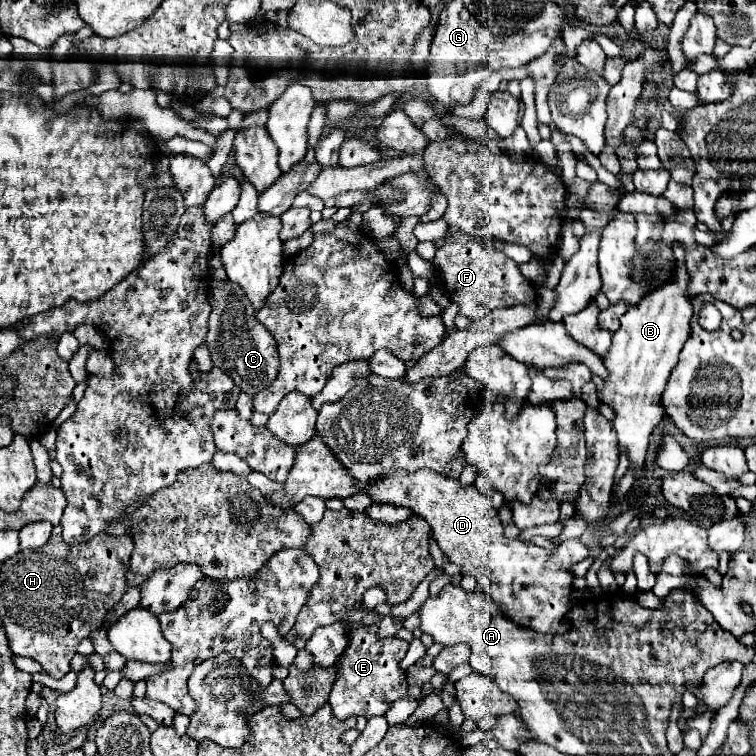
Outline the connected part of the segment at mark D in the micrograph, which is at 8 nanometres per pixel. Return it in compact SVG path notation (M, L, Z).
M393 470L391 474L369 482L363 488L373 502L407 506L433 528L435 540L451 562L461 566L463 574L471 574L483 586L483 592L497 604L503 604L505 612L517 620L527 622L537 632L563 632L565 614L571 606L571 566L587 556L587 548L577 536L567 532L557 552L547 552L541 546L521 540L509 540L503 534L503 524L491 500L483 496L475 484L465 486L457 478L441 476L433 470L403 472Z

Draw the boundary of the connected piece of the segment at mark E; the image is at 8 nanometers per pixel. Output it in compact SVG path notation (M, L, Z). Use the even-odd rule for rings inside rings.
M355 604L347 610L343 622L347 624L347 634L349 634L349 646L343 650L343 654L339 656L337 666L337 678L333 684L333 690L329 694L329 704L333 708L333 714L341 720L349 718L349 716L379 716L385 714L387 708L399 700L407 696L407 676L401 670L399 662L403 660L403 656L407 654L409 644L401 638L379 638L377 628L381 624L381 614L377 610L369 610L365 604ZM371 614L373 616L373 624L365 626L363 624L363 616Z

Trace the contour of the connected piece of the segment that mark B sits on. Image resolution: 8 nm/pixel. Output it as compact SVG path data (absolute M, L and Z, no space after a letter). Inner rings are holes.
M673 242L671 250L675 256L673 278L649 290L639 300L639 304L629 306L627 312L619 318L621 328L613 332L613 344L605 356L609 380L603 388L597 390L599 400L609 404L617 412L613 426L619 436L619 448L627 450L631 466L639 470L645 464L649 436L665 414L657 404L661 402L661 394L671 370L679 362L679 352L691 334L689 320L693 314L693 306L687 292L689 274L685 268L685 248L681 242Z

